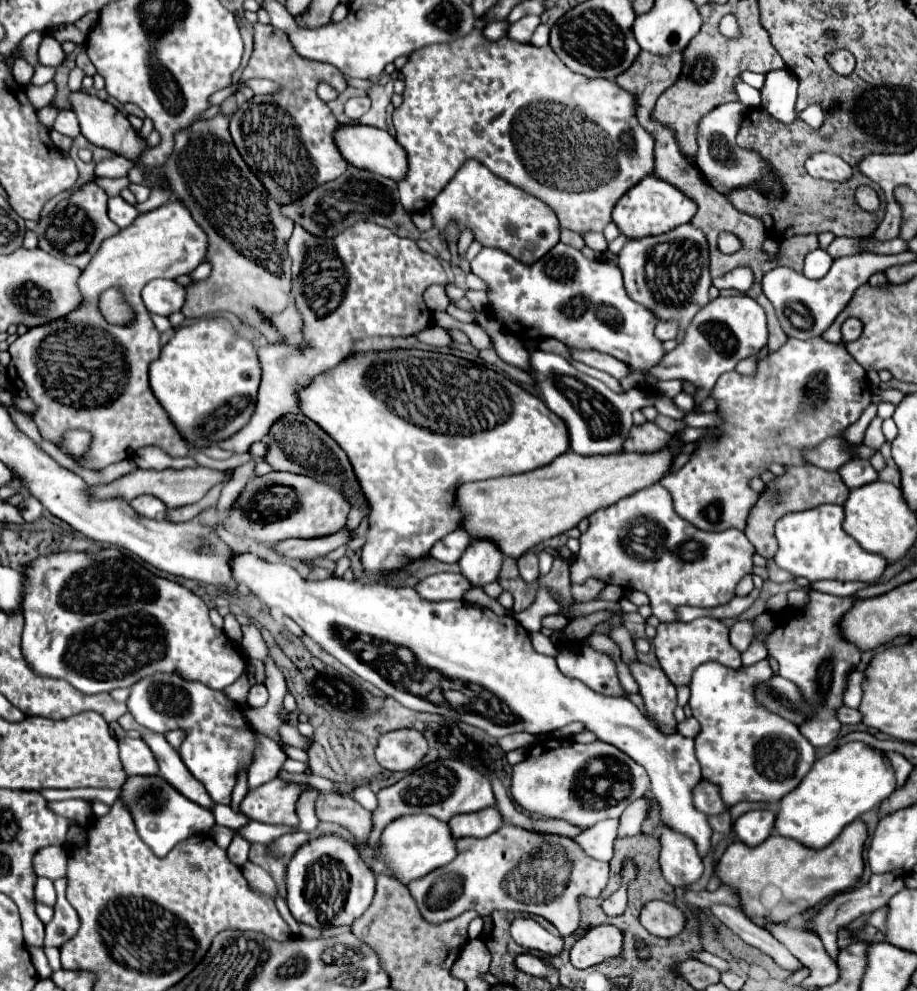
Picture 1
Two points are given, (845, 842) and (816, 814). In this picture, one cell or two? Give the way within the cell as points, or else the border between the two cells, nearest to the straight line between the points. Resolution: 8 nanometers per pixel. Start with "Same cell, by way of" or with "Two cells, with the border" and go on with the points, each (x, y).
Two cells, with the border (773, 832), (782, 835), (782, 837), (795, 839), (799, 844), (808, 849), (818, 850), (826, 848), (850, 823), (860, 818)

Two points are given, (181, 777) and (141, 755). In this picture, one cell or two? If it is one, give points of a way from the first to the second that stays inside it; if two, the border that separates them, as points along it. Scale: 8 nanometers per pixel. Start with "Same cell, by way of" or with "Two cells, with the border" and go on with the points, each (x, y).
Two cells, with the border (141, 738), (152, 750), (159, 765), (159, 774)

